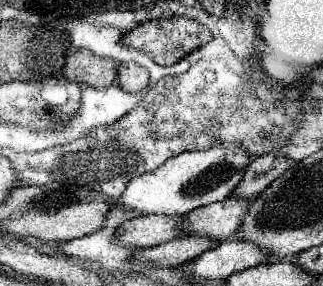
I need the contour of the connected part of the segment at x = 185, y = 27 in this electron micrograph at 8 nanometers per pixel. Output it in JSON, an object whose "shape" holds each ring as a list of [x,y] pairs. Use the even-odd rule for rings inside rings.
{"shape":[[[159,18],[159,20],[151,20],[151,22],[145,22],[145,24],[139,24],[135,26],[133,30],[129,30],[121,42],[125,46],[131,46],[131,48],[137,48],[137,50],[143,50],[147,52],[151,58],[171,58],[171,62],[175,64],[177,60],[185,58],[191,50],[199,48],[201,44],[209,42],[211,40],[211,32],[195,22],[195,20],[189,20],[189,18]]]}

